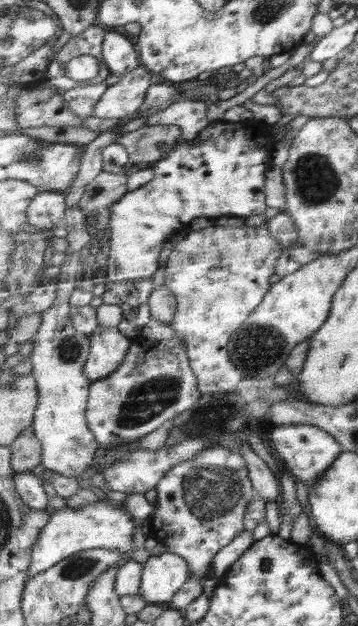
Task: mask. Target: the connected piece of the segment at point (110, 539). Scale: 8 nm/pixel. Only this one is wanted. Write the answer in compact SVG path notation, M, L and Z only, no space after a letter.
M100 499L98 502L81 508L66 508L53 514L41 538L34 546L33 565L30 568L30 580L44 571L56 567L63 559L84 551L95 551L97 548L117 549L126 555L134 550L136 539L136 521L133 516L110 500Z

